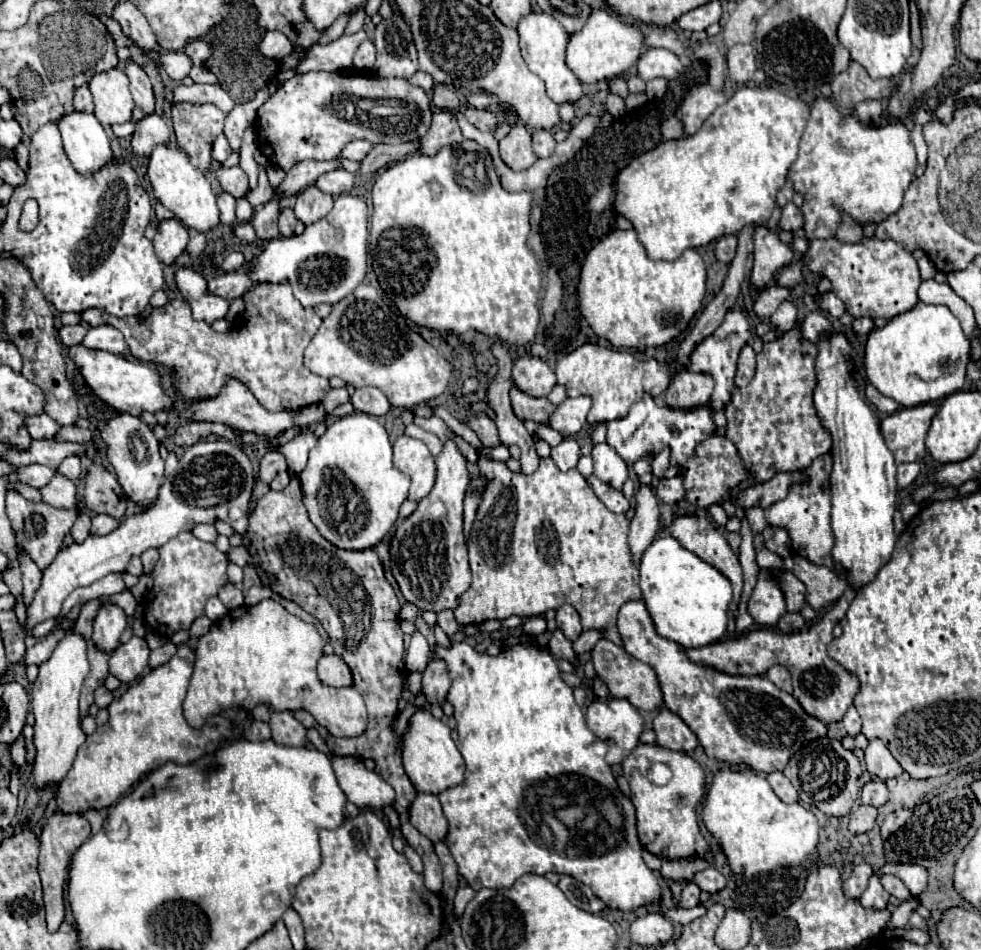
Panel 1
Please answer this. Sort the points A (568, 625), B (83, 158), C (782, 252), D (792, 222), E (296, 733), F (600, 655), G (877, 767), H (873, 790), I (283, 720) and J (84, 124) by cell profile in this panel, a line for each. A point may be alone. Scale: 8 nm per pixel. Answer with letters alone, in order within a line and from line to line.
A
B J
C
D
E I
F
G
H

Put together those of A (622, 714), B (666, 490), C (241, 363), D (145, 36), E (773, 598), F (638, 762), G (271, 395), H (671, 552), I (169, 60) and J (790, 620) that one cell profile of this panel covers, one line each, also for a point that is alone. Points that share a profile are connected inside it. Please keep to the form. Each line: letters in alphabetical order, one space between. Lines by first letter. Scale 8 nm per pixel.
A
B
C G
D
E
F
H
I
J

